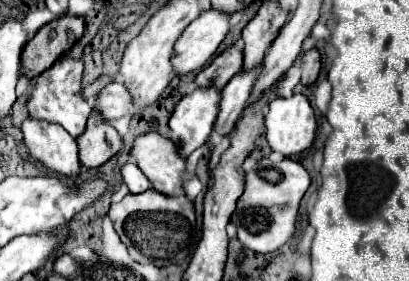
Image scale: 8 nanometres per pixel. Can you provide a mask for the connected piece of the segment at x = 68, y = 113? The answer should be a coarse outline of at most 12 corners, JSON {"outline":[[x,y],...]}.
{"outline":[[62,55],[40,73],[28,117],[86,129],[84,63]]}

